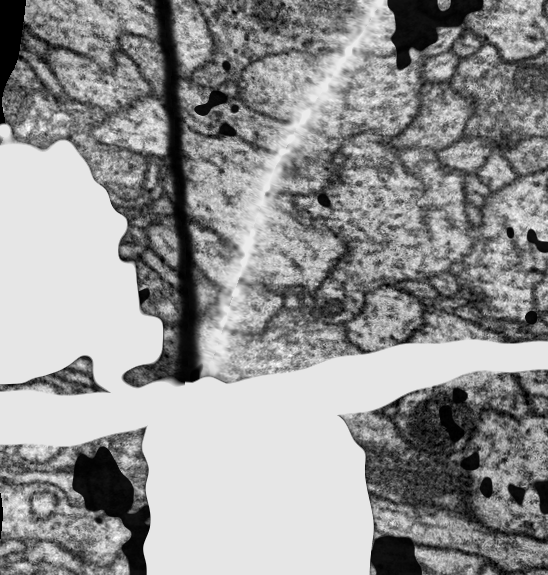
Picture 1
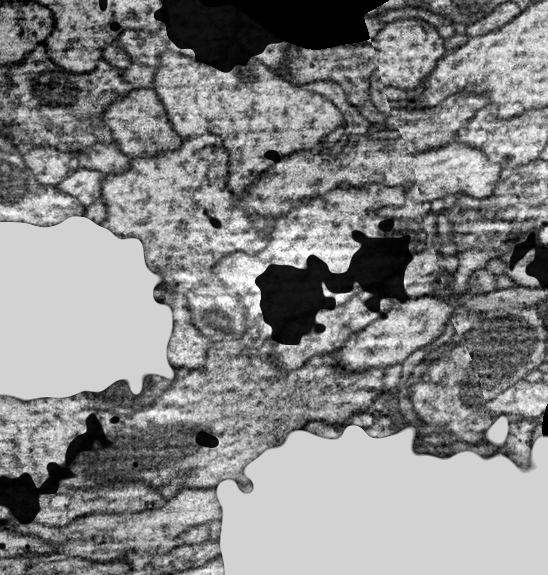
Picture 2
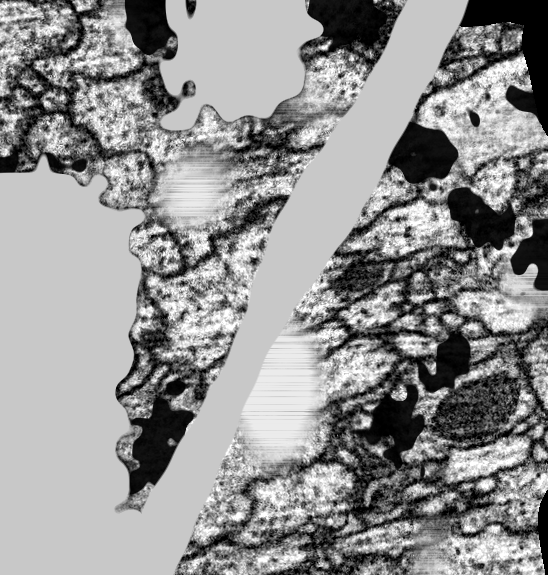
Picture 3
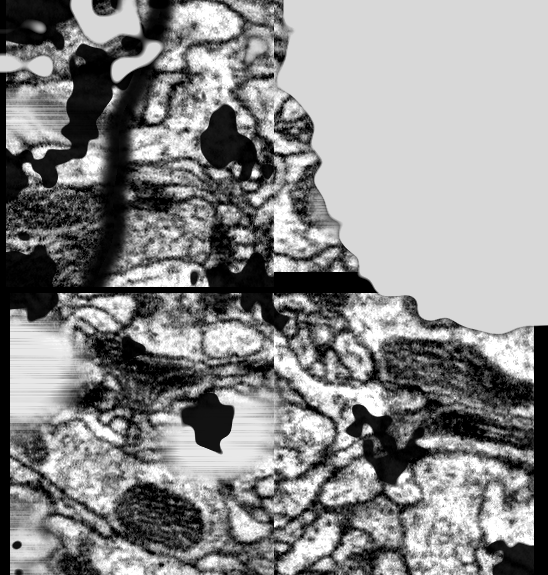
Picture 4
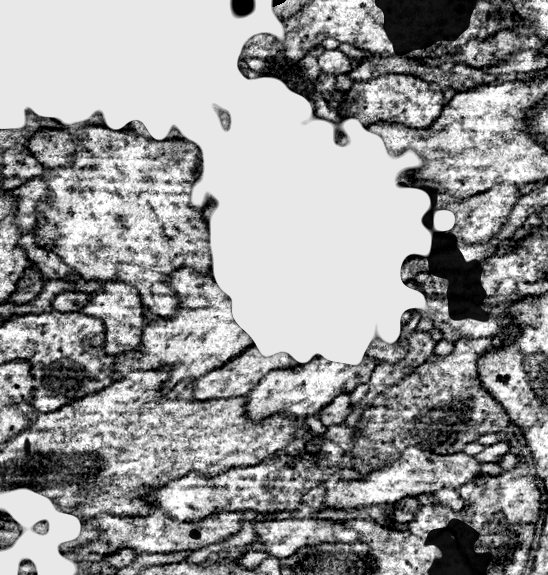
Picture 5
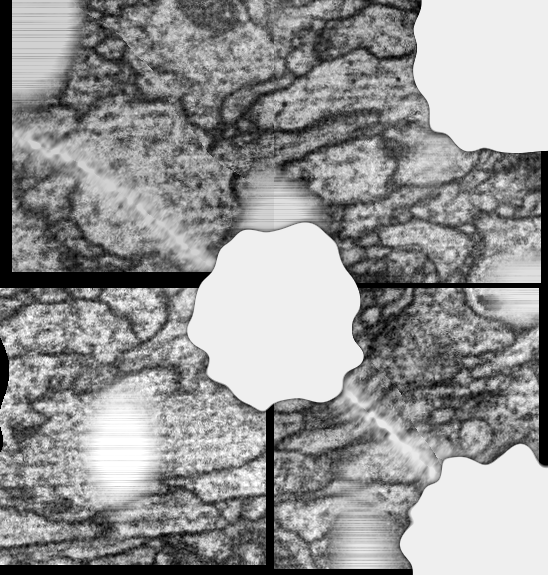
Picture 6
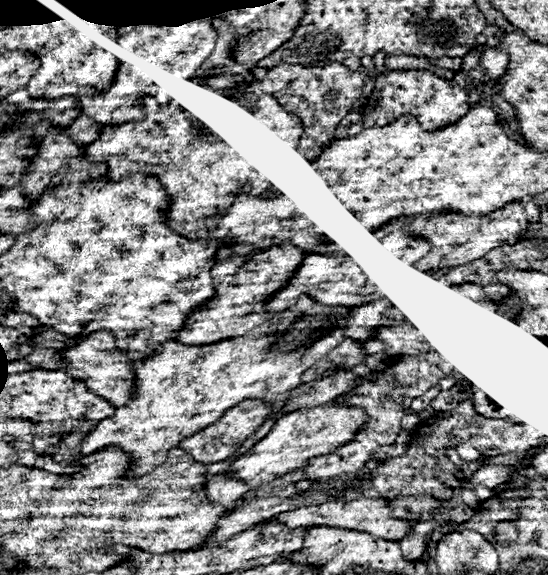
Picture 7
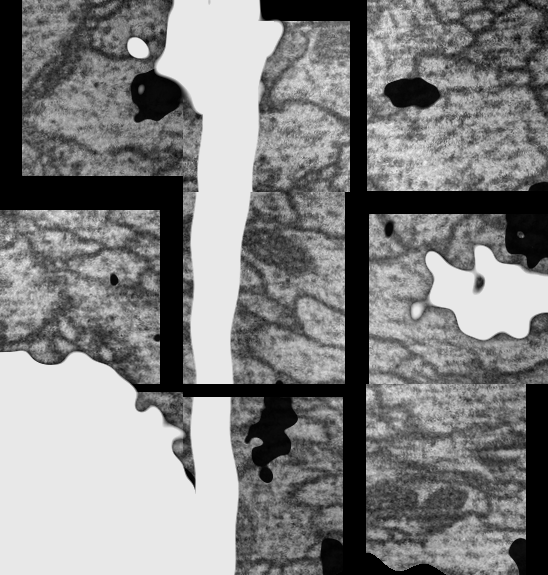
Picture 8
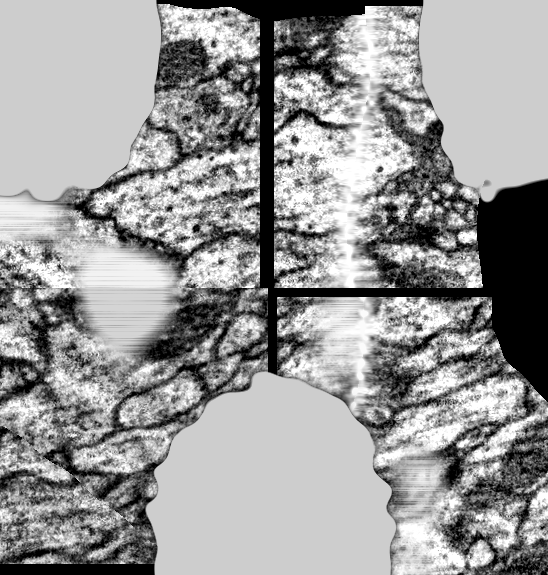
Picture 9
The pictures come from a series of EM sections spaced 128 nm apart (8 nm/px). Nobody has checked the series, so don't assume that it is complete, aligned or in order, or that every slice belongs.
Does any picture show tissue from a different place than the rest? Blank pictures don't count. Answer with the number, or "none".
4

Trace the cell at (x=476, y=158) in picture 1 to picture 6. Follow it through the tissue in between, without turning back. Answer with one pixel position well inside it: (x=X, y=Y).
(x=52, y=121)

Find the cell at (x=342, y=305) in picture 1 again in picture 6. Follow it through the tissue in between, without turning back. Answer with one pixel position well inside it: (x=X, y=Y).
(x=137, y=177)

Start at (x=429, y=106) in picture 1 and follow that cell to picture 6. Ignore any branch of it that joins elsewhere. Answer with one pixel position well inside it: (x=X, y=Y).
(x=92, y=77)

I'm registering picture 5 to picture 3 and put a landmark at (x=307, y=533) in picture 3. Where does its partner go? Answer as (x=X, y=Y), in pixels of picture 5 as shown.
(x=262, y=515)

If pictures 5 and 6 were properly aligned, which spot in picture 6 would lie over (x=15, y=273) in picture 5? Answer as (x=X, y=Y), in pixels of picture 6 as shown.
(x=65, y=264)

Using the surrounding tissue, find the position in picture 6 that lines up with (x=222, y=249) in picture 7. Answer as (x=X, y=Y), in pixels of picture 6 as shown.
(x=218, y=134)

